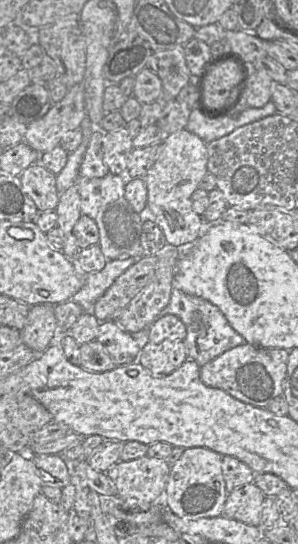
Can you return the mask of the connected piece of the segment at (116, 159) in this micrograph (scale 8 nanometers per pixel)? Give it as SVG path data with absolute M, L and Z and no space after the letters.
M125 126L116 131L105 132L102 130L102 133L104 163L109 173L121 175L127 169L129 155L134 149L133 138Z

